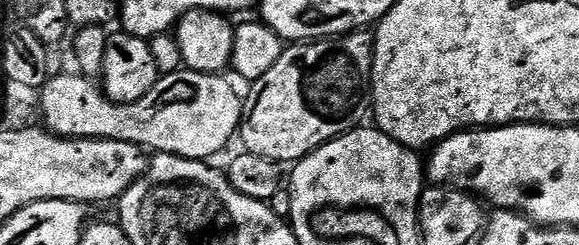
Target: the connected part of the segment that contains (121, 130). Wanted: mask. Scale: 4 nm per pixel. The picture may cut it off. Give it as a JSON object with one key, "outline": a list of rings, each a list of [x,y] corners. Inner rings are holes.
{"outline":[[[179,68],[176,72],[163,75],[157,80],[155,87],[146,95],[142,95],[142,99],[138,99],[135,103],[126,103],[125,105],[117,105],[115,101],[104,95],[103,88],[99,84],[93,83],[89,78],[81,75],[74,75],[64,73],[61,77],[53,76],[48,84],[44,86],[40,94],[40,112],[42,114],[42,121],[51,132],[55,133],[57,137],[91,137],[93,139],[107,139],[109,141],[125,141],[131,145],[139,145],[148,151],[155,151],[156,153],[172,153],[175,157],[189,157],[191,161],[202,161],[206,157],[220,151],[226,147],[226,143],[230,138],[238,133],[240,127],[240,114],[242,112],[242,97],[241,94],[236,94],[232,90],[232,85],[228,81],[223,81],[223,76],[215,73],[199,73],[193,69]]]}

